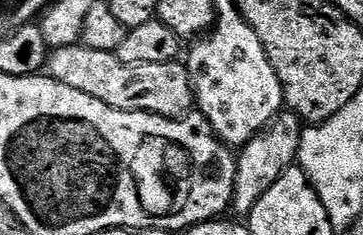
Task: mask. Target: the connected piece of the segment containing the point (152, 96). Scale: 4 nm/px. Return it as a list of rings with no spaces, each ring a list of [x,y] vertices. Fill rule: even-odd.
[[[77,44],[55,49],[49,55],[46,70],[54,80],[81,90],[116,110],[147,112],[169,120],[181,120],[190,115],[196,104],[190,72],[182,62],[120,62],[115,53]]]

